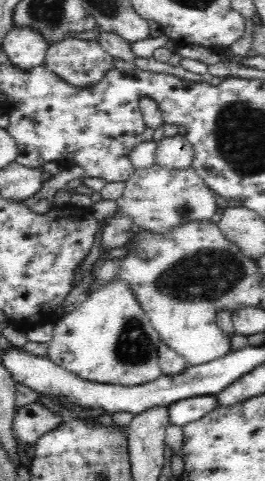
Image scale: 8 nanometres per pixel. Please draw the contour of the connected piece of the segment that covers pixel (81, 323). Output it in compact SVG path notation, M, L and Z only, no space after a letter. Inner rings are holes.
M115 281L92 292L71 313L54 320L46 357L86 381L132 387L163 374L158 357L160 342L159 334L138 307L130 288Z

